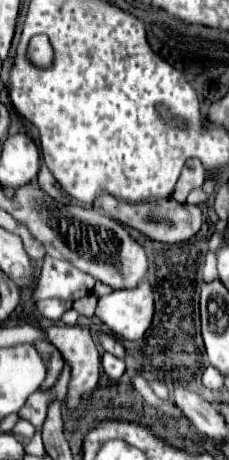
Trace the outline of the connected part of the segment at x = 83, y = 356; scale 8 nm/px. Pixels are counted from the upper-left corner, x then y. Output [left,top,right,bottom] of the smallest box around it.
[46,325,101,411]

